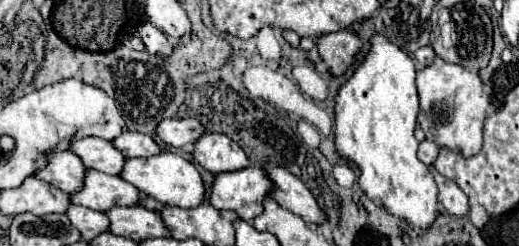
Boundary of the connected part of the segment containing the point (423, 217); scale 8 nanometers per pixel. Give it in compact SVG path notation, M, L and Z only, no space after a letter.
M375 32L369 54L335 96L335 146L343 158L361 168L359 184L371 200L379 200L393 216L405 218L417 228L429 228L439 214L439 202L435 180L417 158L417 140L413 136L417 114L413 56Z

